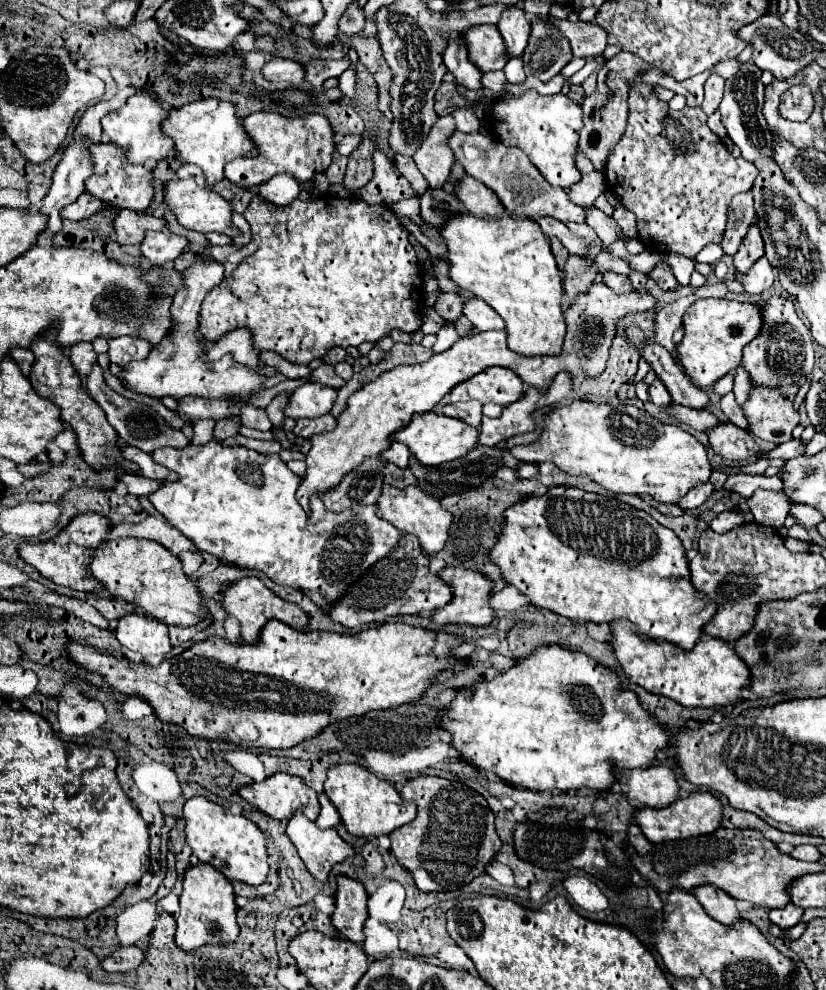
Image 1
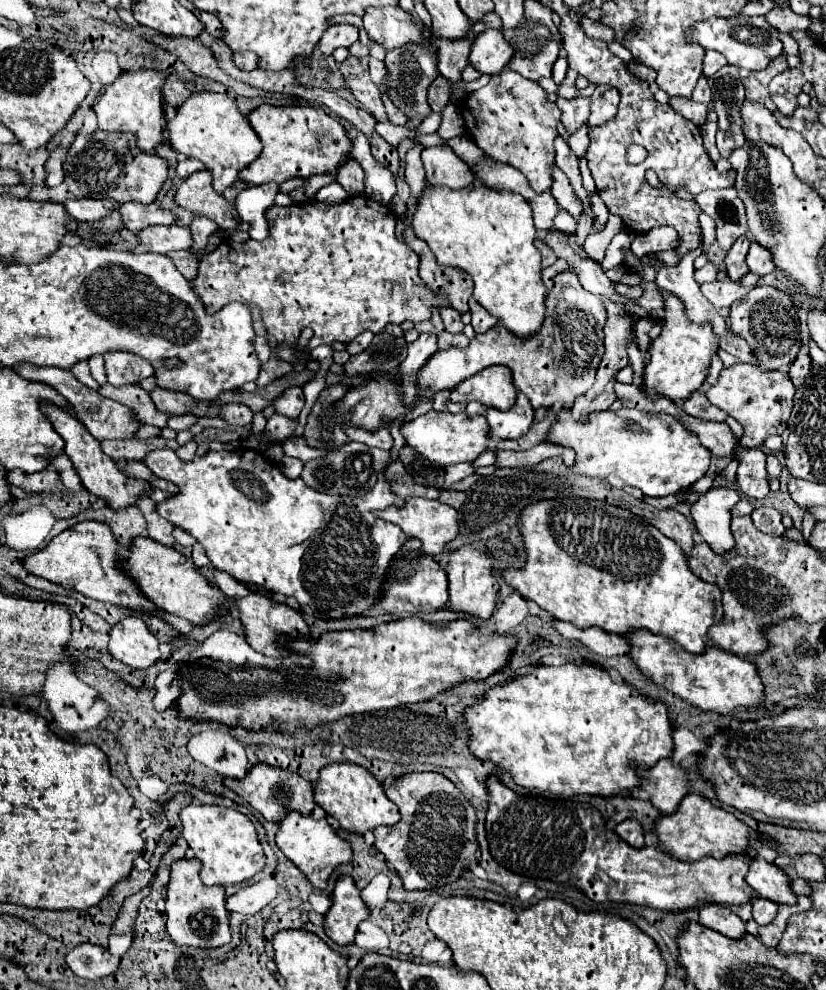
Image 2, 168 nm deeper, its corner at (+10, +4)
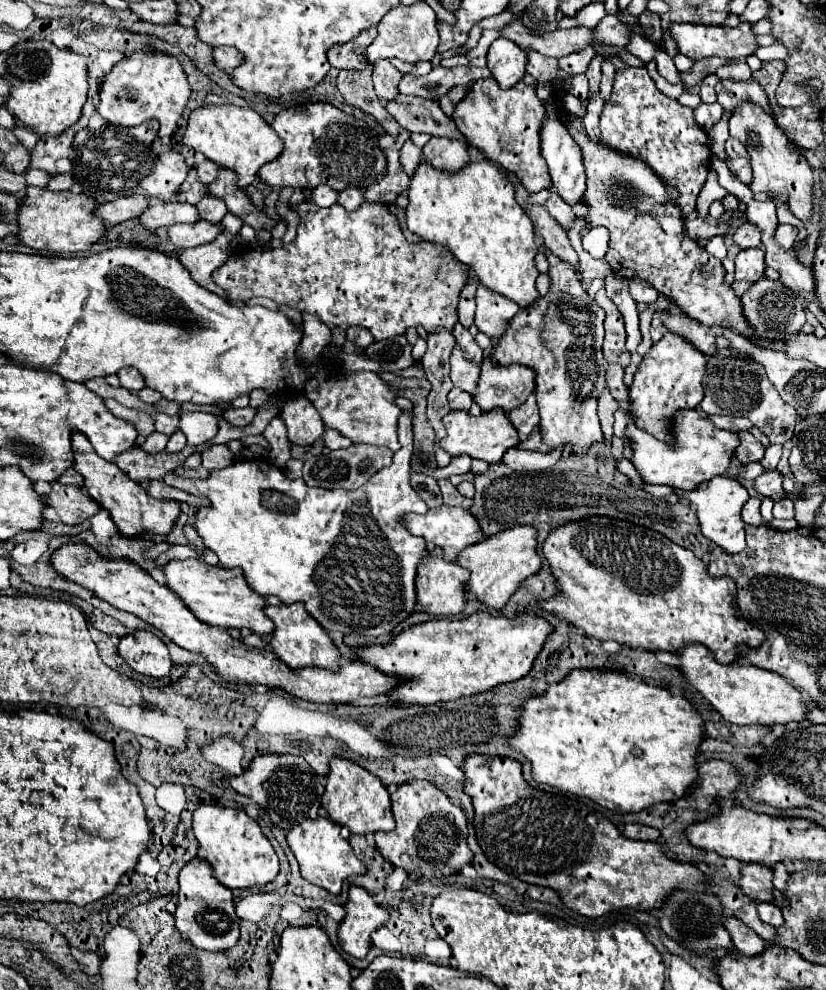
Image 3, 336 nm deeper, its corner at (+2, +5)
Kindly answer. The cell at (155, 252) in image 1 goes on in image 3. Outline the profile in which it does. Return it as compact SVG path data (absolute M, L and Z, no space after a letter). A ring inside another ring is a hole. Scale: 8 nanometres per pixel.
M197 221L191 225L173 225L169 227L169 241L177 249L189 249L189 247L199 247L205 243L211 243L219 233L221 225L213 225L209 221Z

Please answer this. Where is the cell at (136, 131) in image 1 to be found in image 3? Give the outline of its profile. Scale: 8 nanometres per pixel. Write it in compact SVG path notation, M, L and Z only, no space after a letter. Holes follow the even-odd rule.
M139 51L127 55L111 69L111 73L103 77L101 91L99 91L101 103L97 111L109 123L123 125L123 127L135 127L149 119L157 119L161 125L157 135L167 143L177 129L177 123L181 119L189 95L191 95L191 87L187 83L181 63L175 57L167 53Z

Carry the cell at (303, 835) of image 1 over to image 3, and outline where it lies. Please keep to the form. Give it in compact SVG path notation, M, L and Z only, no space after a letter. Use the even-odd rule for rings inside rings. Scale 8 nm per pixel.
M319 817L315 821L303 821L287 833L287 843L299 861L301 875L309 883L319 885L333 895L337 895L341 891L343 881L347 877L365 873L365 865L357 859L353 847L339 835L339 831L341 831L341 827L337 823L333 823L331 819Z

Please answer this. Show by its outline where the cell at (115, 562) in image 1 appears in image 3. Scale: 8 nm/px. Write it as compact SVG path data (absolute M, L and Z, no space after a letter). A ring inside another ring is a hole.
M171 559L163 565L163 573L165 573L165 581L167 581L169 589L203 623L223 627L223 629L249 627L253 633L259 633L259 635L269 635L273 631L271 619L263 613L265 599L261 595L257 595L245 583L243 573L239 569L223 569L223 567L215 567L215 565L209 565L199 559L185 559L185 561Z

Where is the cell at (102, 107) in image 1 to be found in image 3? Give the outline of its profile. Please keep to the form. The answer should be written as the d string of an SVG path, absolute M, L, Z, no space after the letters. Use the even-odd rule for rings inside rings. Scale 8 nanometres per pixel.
M61 173L61 175L53 175L53 177L49 179L47 189L49 189L49 191L65 191L65 189L71 187L71 183L73 183L71 175L69 175L69 173Z

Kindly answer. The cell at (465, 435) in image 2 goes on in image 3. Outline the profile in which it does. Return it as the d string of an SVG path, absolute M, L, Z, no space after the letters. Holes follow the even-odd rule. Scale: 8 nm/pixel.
M491 409L489 413L481 413L479 417L473 417L467 411L449 411L443 417L443 427L445 427L447 435L437 441L437 447L447 451L451 457L469 455L471 459L499 463L503 453L519 443L515 427L509 423L507 413L501 409Z

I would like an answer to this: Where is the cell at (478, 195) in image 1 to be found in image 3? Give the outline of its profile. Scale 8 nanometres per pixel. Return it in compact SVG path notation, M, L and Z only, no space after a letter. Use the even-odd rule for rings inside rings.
M431 137L423 147L423 155L431 167L445 173L457 173L471 161L465 141L451 141L445 137Z

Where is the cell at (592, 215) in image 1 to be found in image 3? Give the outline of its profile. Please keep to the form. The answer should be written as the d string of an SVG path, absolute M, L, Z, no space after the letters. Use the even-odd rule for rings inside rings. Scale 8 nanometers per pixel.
M547 117L541 127L541 155L549 165L553 187L569 205L579 205L585 195L585 167L581 149L563 123Z

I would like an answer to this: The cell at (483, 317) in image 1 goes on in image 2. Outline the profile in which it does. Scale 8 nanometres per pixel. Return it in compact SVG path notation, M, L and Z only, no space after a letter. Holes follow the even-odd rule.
M471 298L471 326L473 326L473 330L475 330L477 334L487 332L487 330L493 328L497 322L499 322L499 320L497 320L493 314L485 312L485 308L481 308L481 304L477 304L477 302Z

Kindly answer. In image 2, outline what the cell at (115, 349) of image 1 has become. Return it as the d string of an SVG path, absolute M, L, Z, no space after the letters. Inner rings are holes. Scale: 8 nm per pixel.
M105 354L105 370L109 384L124 386L153 375L153 367L147 360L133 354Z

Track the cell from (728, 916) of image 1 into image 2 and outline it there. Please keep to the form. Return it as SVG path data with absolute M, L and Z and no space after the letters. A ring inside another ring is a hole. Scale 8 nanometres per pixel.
M705 904L705 908L699 908L699 922L719 934L729 936L731 940L739 940L745 936L745 924L727 906Z

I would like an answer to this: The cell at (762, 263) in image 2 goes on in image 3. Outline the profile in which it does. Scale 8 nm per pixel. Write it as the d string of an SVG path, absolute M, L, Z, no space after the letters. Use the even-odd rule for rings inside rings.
M779 225L775 239L777 239L777 245L781 245L781 247L785 247L785 251L789 251L793 247L795 239L797 239L797 227L793 227L793 225Z

